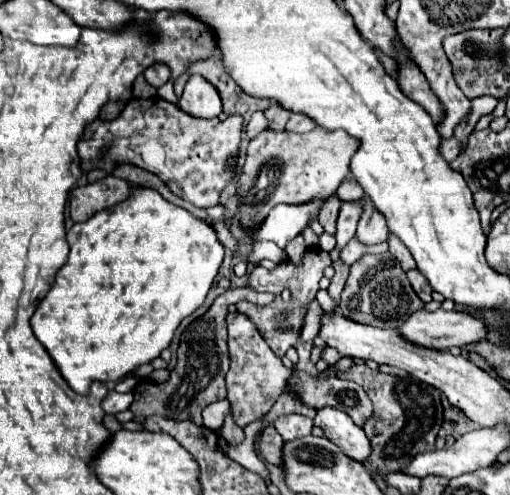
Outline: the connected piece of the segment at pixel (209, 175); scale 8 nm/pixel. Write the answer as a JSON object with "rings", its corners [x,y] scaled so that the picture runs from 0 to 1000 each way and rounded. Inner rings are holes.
{"rings":[[[257,200],[237,232],[214,248],[198,248],[194,240],[171,253],[163,281],[151,301],[159,313],[163,345],[178,345],[182,337],[198,337],[210,349],[222,345],[229,329],[261,329],[288,345],[304,345],[339,394],[378,410],[382,418],[418,418],[429,414],[433,386],[457,366],[461,337],[449,337],[449,321],[457,325],[469,309],[469,293],[476,281],[476,240],[473,232],[453,232],[441,244],[422,240],[386,240],[355,224],[347,212],[327,208],[324,200]],[[288,285],[312,285],[324,301],[324,341],[296,341],[284,333],[273,309],[261,305],[265,293],[284,293]]]}

